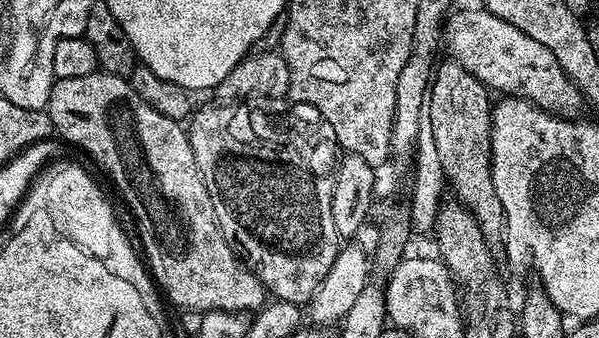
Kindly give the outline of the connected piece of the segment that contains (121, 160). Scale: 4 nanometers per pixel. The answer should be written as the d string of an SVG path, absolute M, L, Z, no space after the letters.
M101 69L86 77L57 79L52 84L46 110L53 132L65 144L73 143L78 150L85 151L116 182L121 197L128 202L128 207L136 218L140 243L144 246L142 255L146 267L169 304L177 303L177 308L190 311L237 313L256 313L264 306L264 285L241 262L220 232L212 198L202 181L188 132L177 120L163 115L158 109L142 101L127 78L108 75Z

